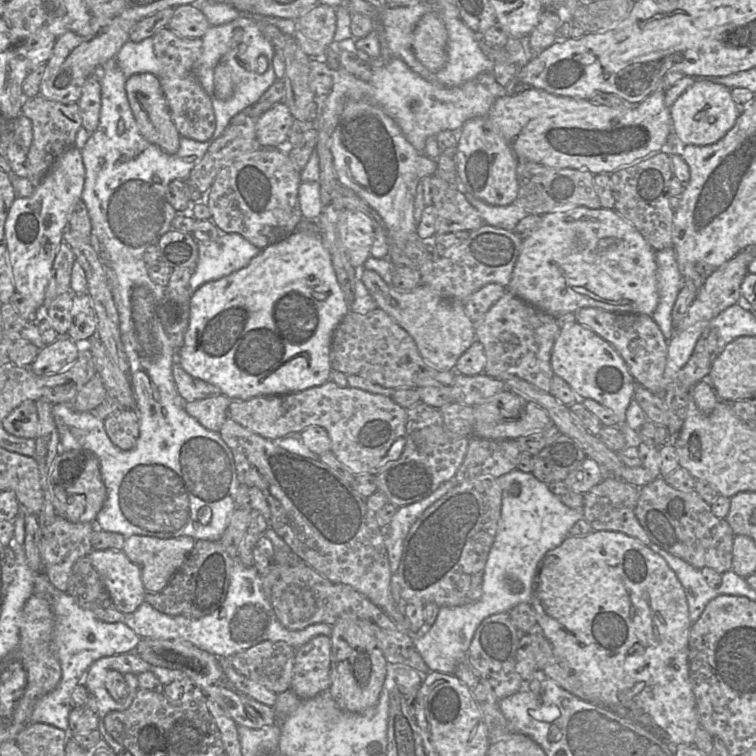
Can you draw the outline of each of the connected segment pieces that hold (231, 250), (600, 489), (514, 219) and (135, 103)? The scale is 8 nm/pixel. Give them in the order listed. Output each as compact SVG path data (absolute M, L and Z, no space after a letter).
M226 233L214 241L196 241L198 261L190 278L191 296L204 283L245 267L262 250L238 233Z
M605 474L605 478L599 484L583 494L583 519L591 525L594 531L621 532L638 539L644 545L651 544L653 542L635 515L638 499L638 487Z
M468 192L465 193L465 196L469 203L478 210L485 224L494 227L512 231L517 223L528 215L522 207L515 203L496 206L488 204Z
M151 73L134 74L127 78L125 90L131 111L143 138L169 155L176 154L179 150L181 135L171 118L158 77Z

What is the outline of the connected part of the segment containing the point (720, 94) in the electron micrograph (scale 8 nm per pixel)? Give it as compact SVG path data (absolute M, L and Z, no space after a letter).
M697 79L670 107L672 133L684 145L714 144L734 126L739 115L731 89L710 79Z

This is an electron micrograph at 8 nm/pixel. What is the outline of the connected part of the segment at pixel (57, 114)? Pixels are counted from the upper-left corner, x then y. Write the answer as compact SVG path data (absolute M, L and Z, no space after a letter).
M41 95L28 98L21 114L32 123L33 139L28 150L27 179L37 187L48 174L56 160L69 148L74 147L78 130L82 127L82 118L77 103L61 104L48 100Z

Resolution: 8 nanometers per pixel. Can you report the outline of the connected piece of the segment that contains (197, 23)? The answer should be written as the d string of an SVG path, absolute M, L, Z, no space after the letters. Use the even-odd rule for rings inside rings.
M183 4L174 8L168 27L183 38L202 38L210 24L199 8Z

